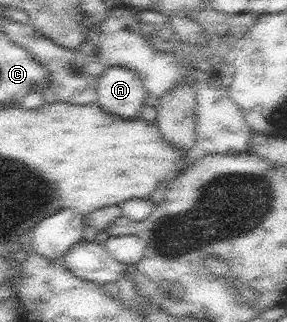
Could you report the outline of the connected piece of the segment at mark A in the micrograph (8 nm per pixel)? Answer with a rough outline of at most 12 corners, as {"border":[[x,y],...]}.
{"border":[[106,66],[96,88],[101,111],[141,115],[147,95],[131,69]]}

